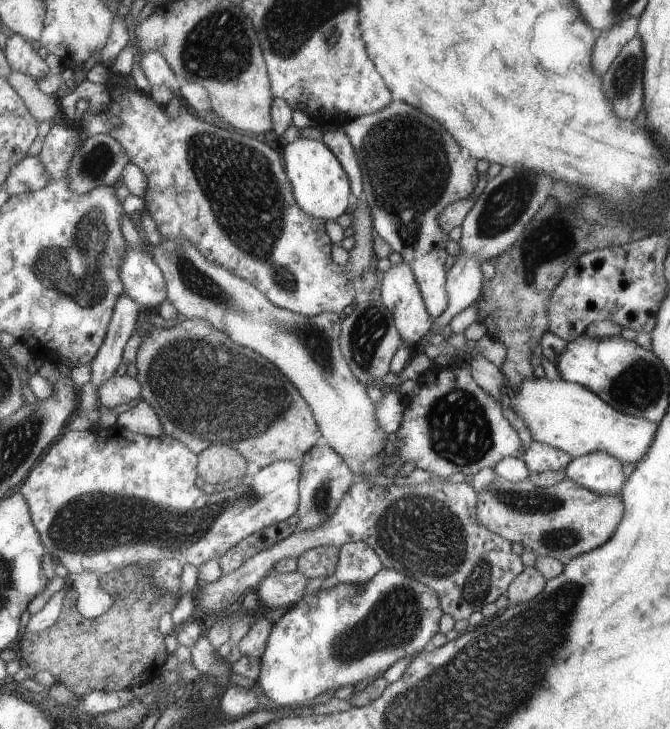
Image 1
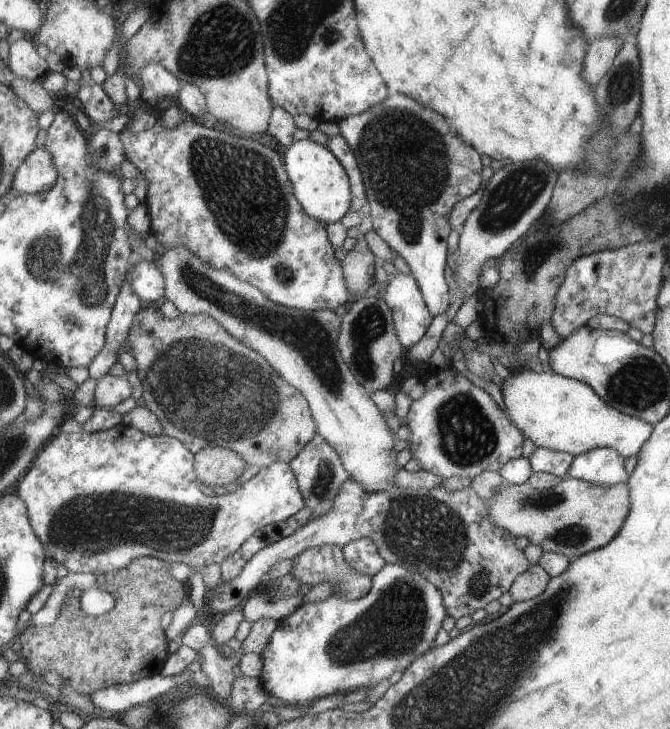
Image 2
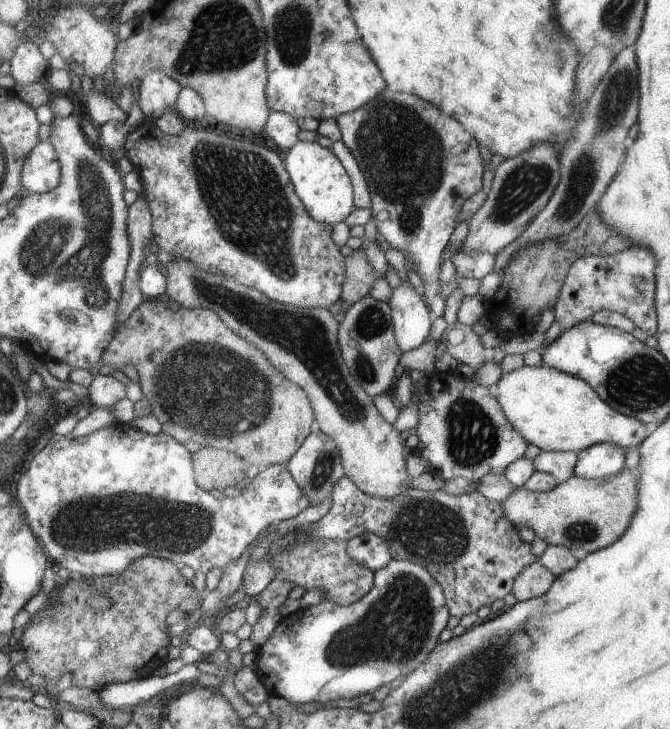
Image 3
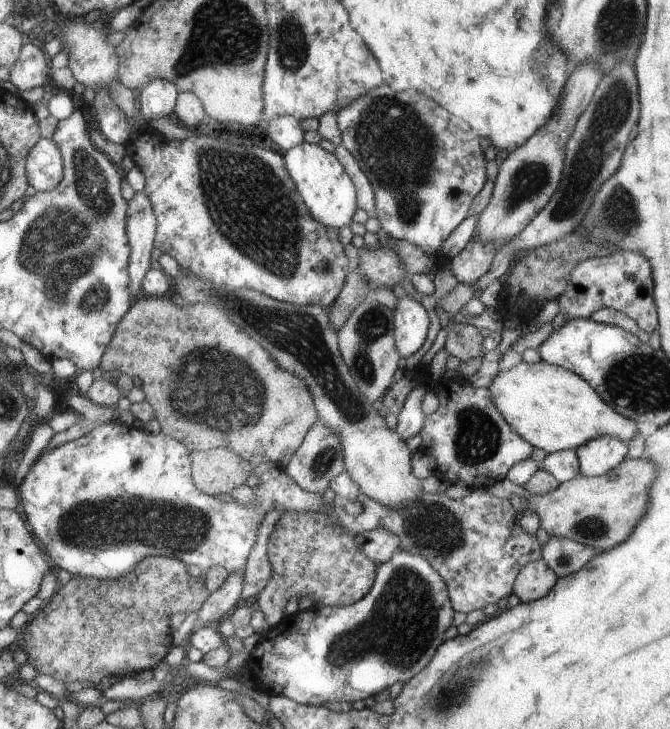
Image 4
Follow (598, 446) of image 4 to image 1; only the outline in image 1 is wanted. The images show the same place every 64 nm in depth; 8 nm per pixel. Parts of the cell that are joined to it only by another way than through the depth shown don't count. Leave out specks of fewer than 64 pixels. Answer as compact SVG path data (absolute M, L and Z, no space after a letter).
M593 452L589 456L575 458L565 474L569 480L575 480L603 496L621 494L629 480L629 474L623 472L623 460L609 452Z

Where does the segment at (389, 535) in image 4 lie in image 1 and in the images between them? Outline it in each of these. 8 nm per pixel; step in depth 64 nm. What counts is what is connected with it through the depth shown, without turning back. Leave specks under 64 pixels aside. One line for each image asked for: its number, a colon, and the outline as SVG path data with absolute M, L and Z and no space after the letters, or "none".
1: M345 544L341 548L339 570L335 576L323 582L323 590L335 588L337 584L367 584L381 570L385 570L385 564L371 544Z
2: M363 538L353 544L347 544L345 556L347 556L349 564L353 564L355 570L359 570L367 576L379 574L389 564L389 560L381 554L381 548L379 548L379 544L375 544L373 538Z
3: M377 534L359 536L347 544L349 556L353 556L353 560L357 560L359 564L367 566L373 572L379 572L381 568L389 566L395 560L389 548L391 544L383 536L377 536Z

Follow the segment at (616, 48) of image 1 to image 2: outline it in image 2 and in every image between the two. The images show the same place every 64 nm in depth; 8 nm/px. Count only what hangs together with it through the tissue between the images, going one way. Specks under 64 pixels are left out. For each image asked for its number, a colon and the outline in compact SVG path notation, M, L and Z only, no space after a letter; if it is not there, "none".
2: M595 40L585 56L585 78L587 84L597 88L605 74L613 68L619 52L621 52L621 42L619 40Z

